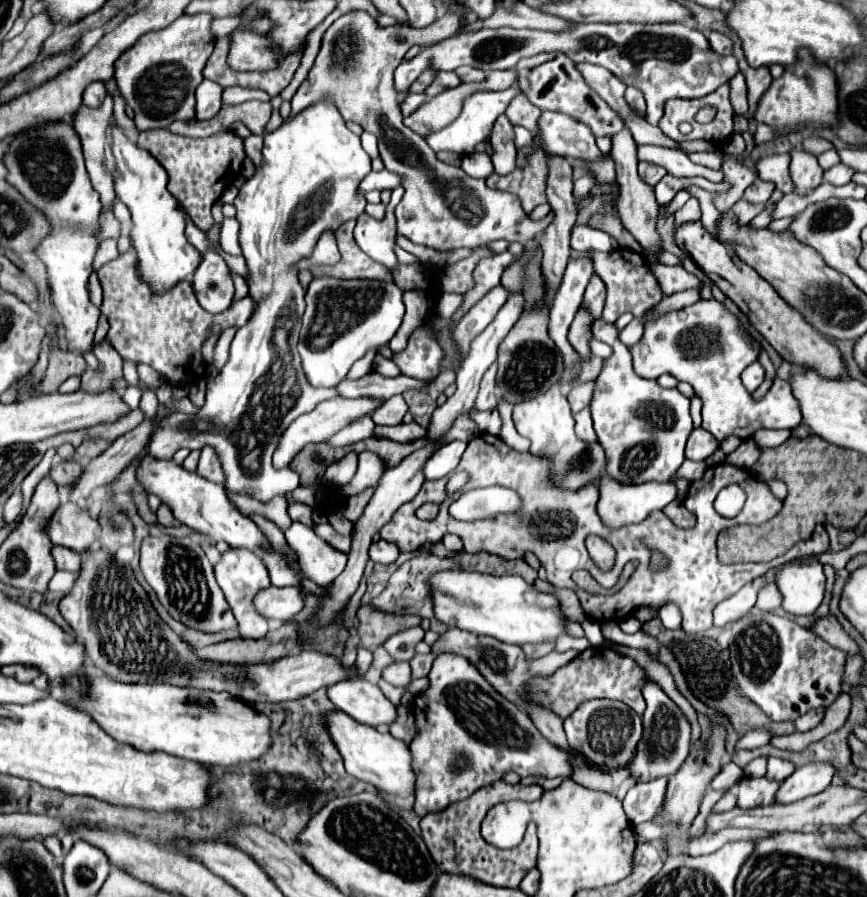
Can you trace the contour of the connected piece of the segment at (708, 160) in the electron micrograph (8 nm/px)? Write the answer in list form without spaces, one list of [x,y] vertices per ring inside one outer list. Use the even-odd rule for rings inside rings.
[[[717,149],[715,153],[687,153],[687,157],[693,163],[711,167],[711,169],[719,169],[721,167],[721,149]]]

